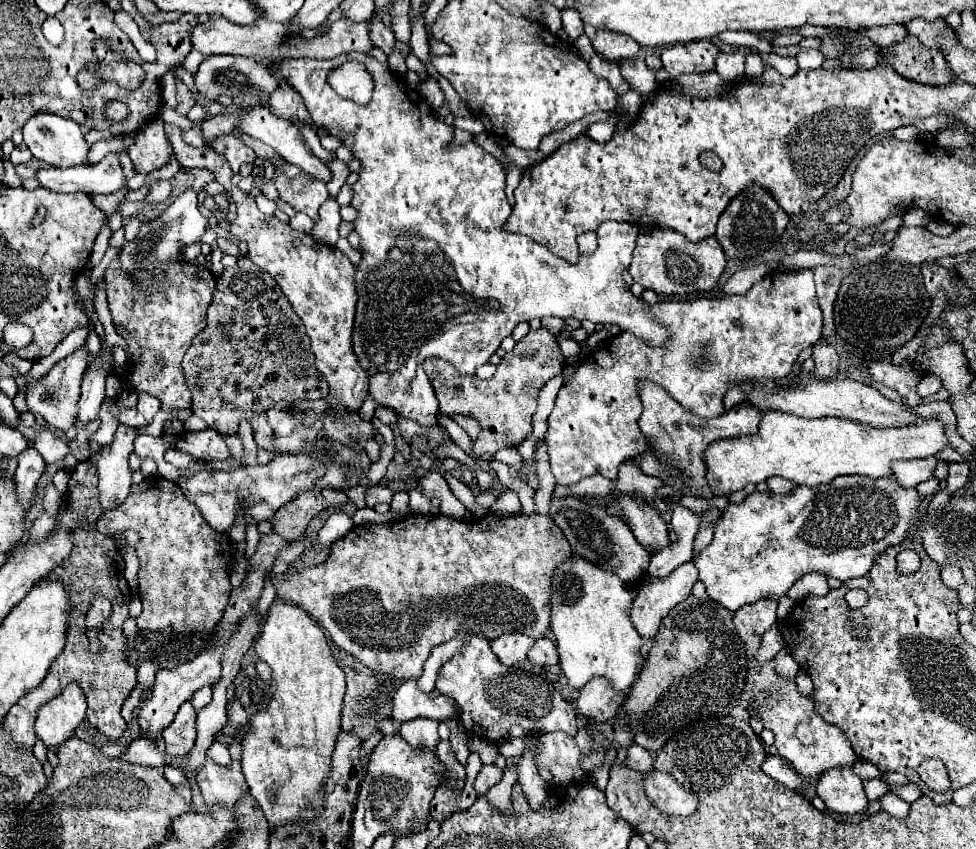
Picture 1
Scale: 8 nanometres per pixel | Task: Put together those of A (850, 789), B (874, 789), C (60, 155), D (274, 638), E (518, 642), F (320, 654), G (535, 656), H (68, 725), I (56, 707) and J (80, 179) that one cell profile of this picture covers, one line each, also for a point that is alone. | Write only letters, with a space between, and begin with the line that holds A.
A
B
C
D F
E
G
H I
J

